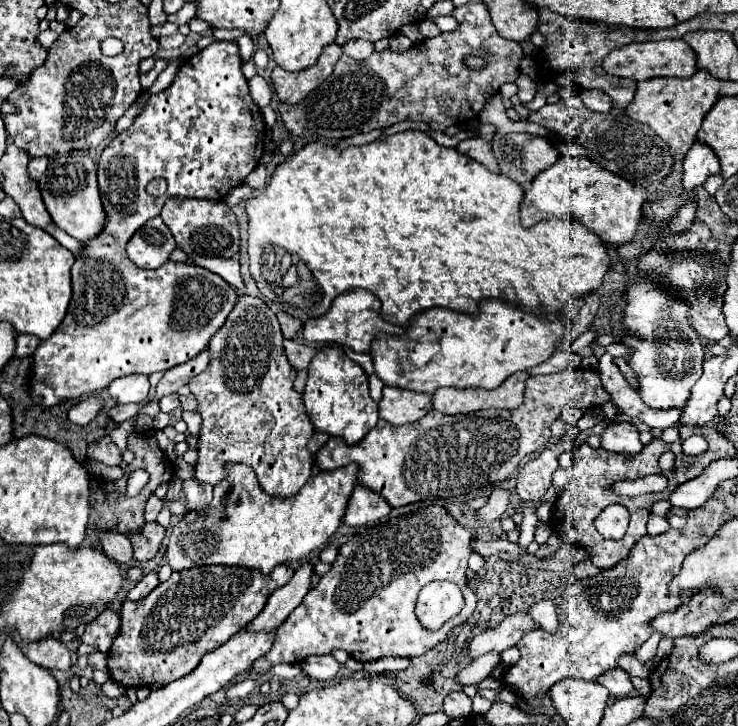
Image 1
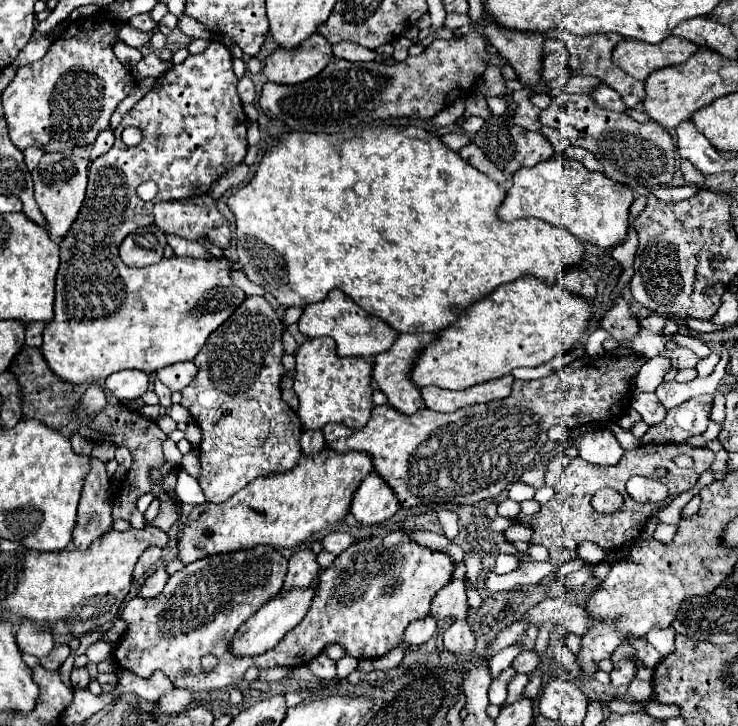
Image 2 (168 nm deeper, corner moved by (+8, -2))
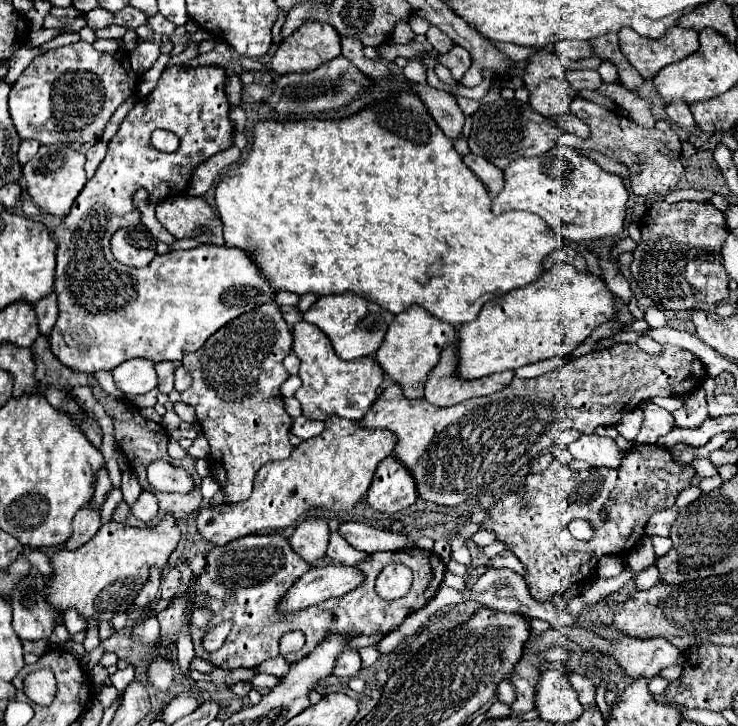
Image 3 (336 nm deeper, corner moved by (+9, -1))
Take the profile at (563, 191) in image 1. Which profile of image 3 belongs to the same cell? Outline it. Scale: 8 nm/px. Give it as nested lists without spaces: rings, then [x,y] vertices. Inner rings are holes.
[[[555,146],[535,158],[517,158],[505,168],[505,188],[493,200],[493,214],[527,210],[539,214],[567,240],[619,236],[625,224],[629,190],[617,174],[605,172],[595,160],[567,146]]]

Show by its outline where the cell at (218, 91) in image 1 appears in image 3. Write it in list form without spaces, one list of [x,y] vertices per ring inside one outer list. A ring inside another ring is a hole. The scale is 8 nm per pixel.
[[[167,66],[155,90],[139,100],[127,114],[121,128],[111,138],[107,156],[99,164],[95,176],[85,184],[67,218],[63,218],[63,222],[55,228],[55,292],[59,296],[59,316],[49,334],[49,344],[53,354],[71,370],[93,374],[97,370],[113,370],[131,358],[181,362],[185,354],[199,350],[205,340],[221,326],[273,300],[277,290],[267,282],[267,278],[263,278],[253,258],[233,246],[197,246],[193,250],[171,250],[163,256],[155,256],[145,268],[127,268],[119,264],[109,250],[109,238],[115,230],[141,222],[139,212],[133,206],[133,194],[137,188],[147,188],[153,202],[161,202],[171,194],[183,194],[193,170],[201,162],[233,146],[233,126],[229,120],[231,106],[223,86],[225,70],[219,66]],[[157,128],[169,130],[179,138],[181,144],[173,154],[159,152],[155,146],[151,146],[151,134]]]

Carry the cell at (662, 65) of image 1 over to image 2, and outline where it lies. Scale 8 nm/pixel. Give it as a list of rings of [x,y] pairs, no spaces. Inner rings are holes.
[[[674,35],[654,45],[626,39],[616,45],[612,53],[612,61],[630,77],[644,81],[652,71],[686,63],[696,51],[698,47],[694,43]]]

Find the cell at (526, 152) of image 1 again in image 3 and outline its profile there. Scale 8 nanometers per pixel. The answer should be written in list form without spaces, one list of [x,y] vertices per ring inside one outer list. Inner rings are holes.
[[[515,98],[511,100],[497,100],[493,104],[481,106],[473,114],[473,130],[469,138],[469,148],[473,154],[487,158],[497,168],[507,168],[509,162],[523,158],[523,156],[537,156],[545,154],[549,148],[553,148],[559,140],[559,136],[565,130],[561,124],[553,118],[545,118],[537,114],[529,102],[519,102]]]

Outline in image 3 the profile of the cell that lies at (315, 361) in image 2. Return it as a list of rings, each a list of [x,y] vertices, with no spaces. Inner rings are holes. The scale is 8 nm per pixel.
[[[305,320],[293,326],[293,352],[301,360],[299,378],[301,388],[295,392],[295,398],[301,402],[303,416],[311,420],[327,420],[329,416],[337,414],[349,420],[361,420],[371,404],[377,398],[377,388],[383,382],[383,370],[373,358],[355,358],[355,360],[341,360],[331,340],[315,326]]]

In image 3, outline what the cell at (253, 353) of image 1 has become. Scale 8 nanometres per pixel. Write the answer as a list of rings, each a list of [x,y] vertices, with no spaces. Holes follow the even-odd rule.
[[[269,302],[223,326],[219,334],[213,334],[207,340],[207,346],[203,346],[203,350],[187,354],[181,362],[181,366],[193,378],[193,384],[183,392],[183,402],[195,408],[199,426],[209,440],[211,472],[225,494],[225,502],[247,500],[251,496],[251,486],[257,470],[267,462],[289,458],[293,450],[287,440],[291,430],[291,416],[285,412],[279,392],[281,384],[289,378],[287,370],[283,368],[283,358],[291,352],[291,344],[291,330],[279,312],[279,306],[275,302]]]

